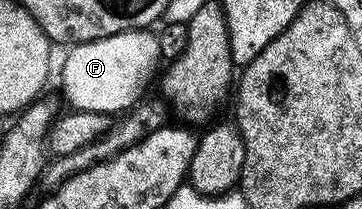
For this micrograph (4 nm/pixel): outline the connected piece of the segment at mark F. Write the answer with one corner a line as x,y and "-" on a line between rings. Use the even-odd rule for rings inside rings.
140,28
92,42
73,44
62,67
62,91
73,110
120,115
131,110
142,98
146,85
155,78
156,65
161,62
159,36
150,29

